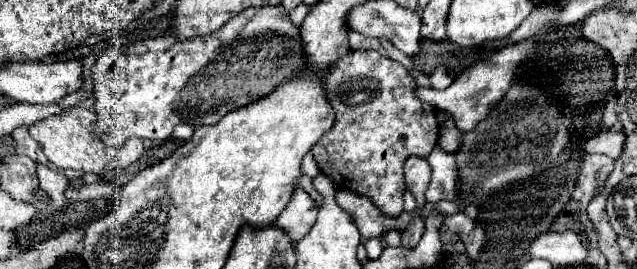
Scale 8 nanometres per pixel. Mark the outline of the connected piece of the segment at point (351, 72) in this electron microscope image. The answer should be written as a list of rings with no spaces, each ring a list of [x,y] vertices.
[[[352,51],[344,63],[336,65],[328,79],[324,81],[324,89],[328,93],[328,101],[336,111],[336,123],[328,133],[328,139],[320,139],[312,147],[312,155],[324,175],[328,175],[336,189],[352,191],[356,195],[366,195],[376,203],[376,207],[392,219],[398,219],[402,209],[402,195],[406,189],[402,165],[408,157],[428,157],[432,147],[438,143],[438,113],[436,109],[418,99],[416,95],[416,79],[394,59],[382,57],[378,51]]]

